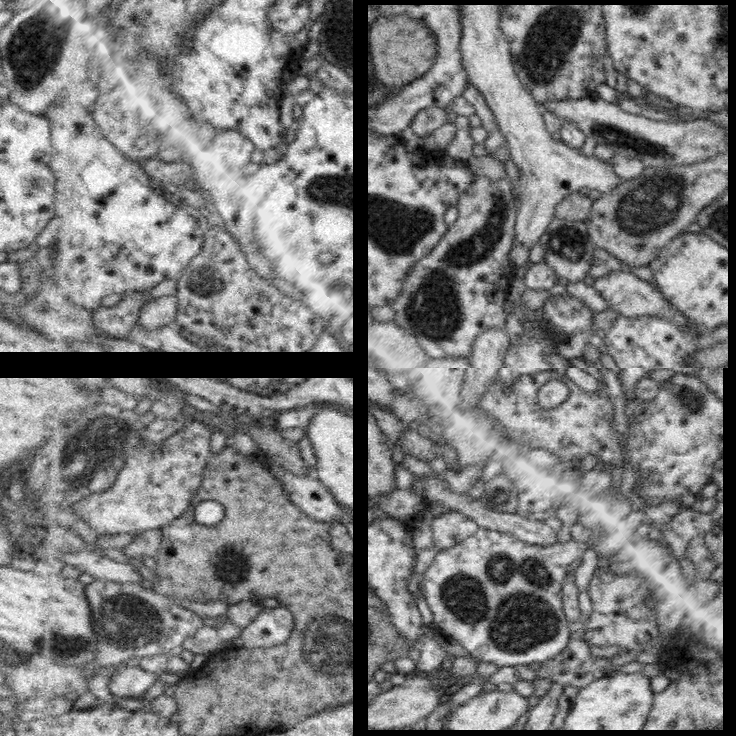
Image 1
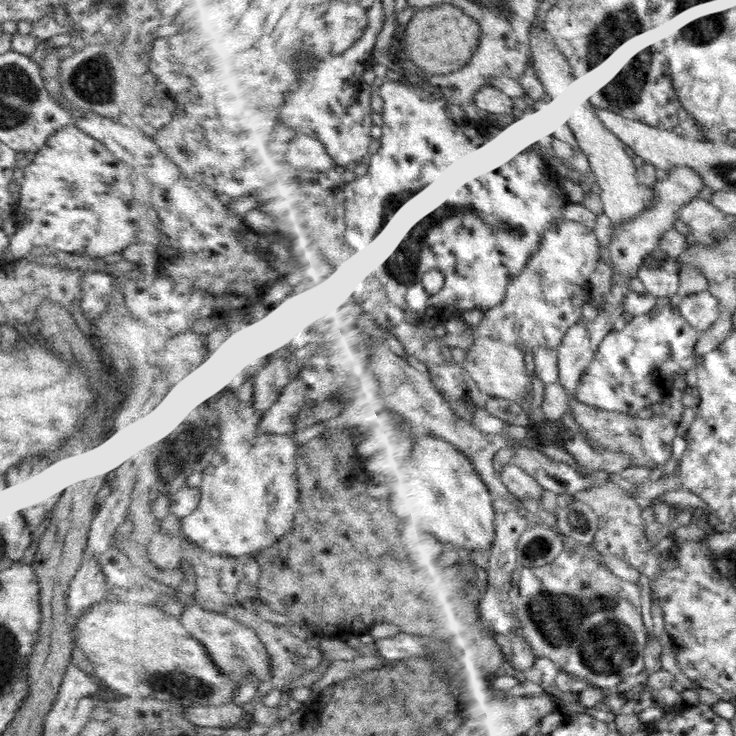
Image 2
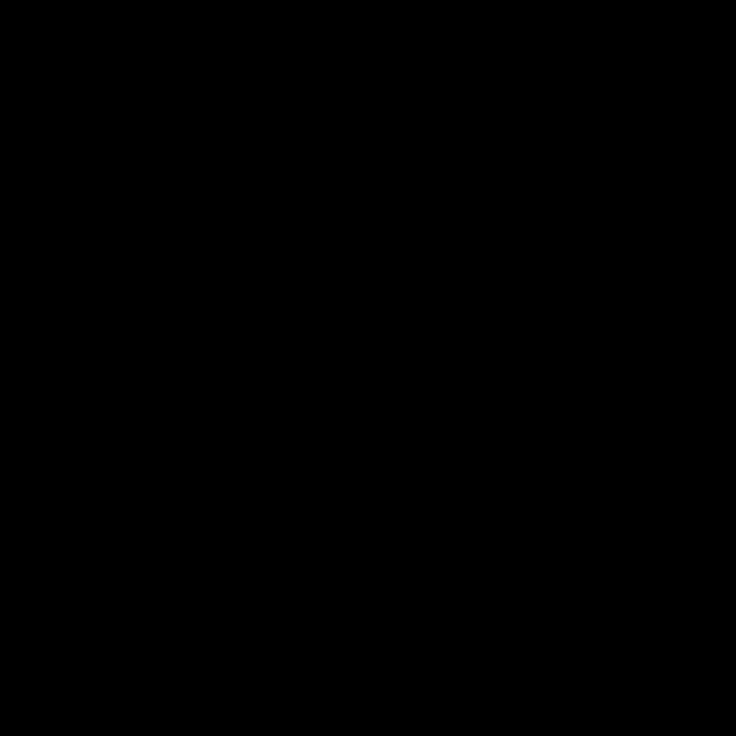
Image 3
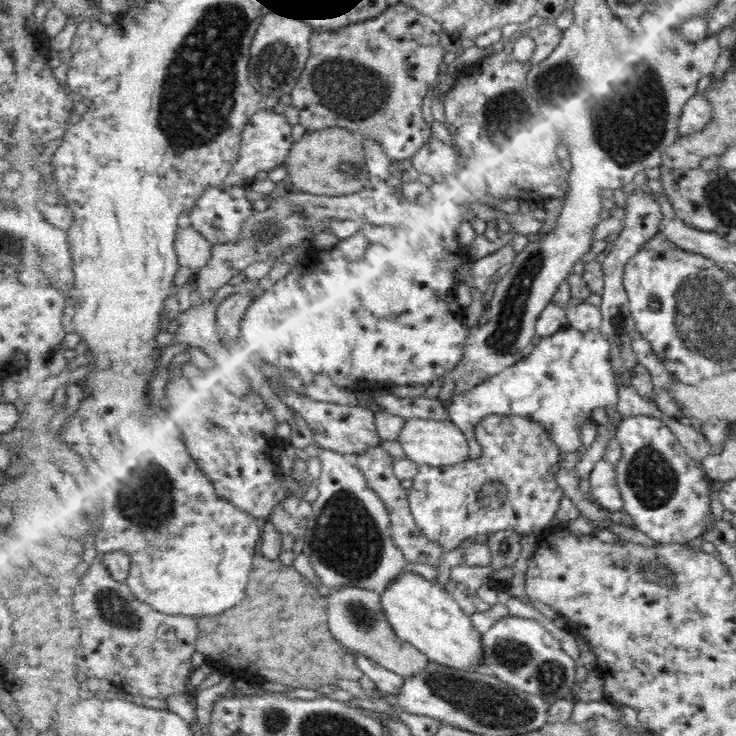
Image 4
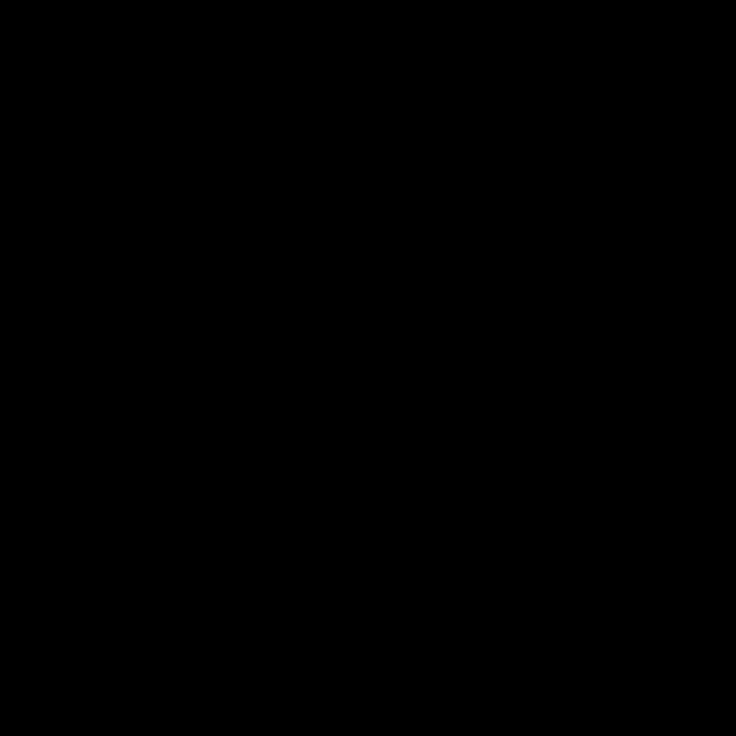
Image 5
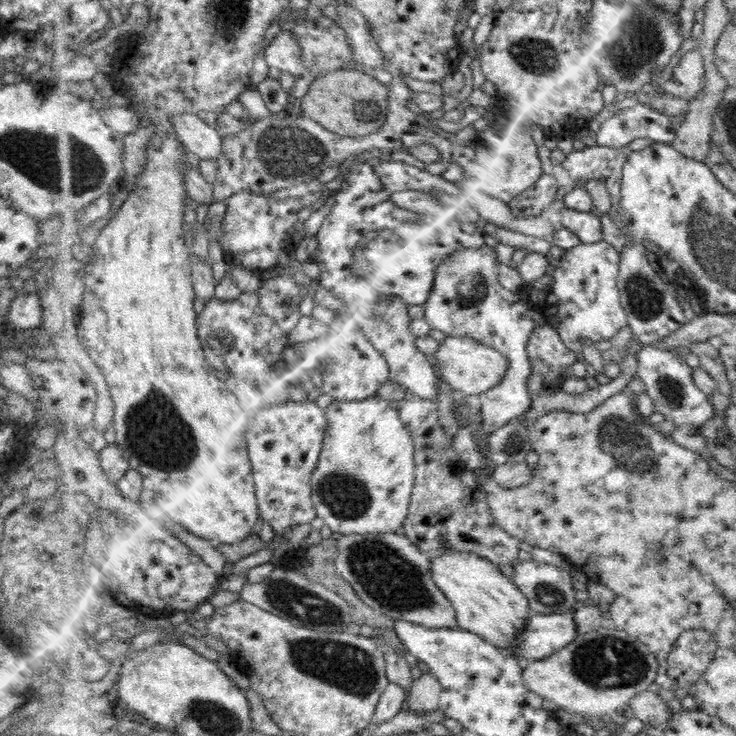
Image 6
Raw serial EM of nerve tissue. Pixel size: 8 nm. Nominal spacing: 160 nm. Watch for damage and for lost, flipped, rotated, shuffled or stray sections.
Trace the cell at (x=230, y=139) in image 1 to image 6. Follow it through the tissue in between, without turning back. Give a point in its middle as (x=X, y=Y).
(x=206, y=143)

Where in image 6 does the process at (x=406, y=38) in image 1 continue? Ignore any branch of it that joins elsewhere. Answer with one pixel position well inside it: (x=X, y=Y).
(x=353, y=104)

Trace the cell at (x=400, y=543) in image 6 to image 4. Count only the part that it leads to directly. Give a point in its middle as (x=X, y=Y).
(x=356, y=616)

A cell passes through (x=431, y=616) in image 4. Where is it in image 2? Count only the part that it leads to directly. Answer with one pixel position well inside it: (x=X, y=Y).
(x=448, y=494)

